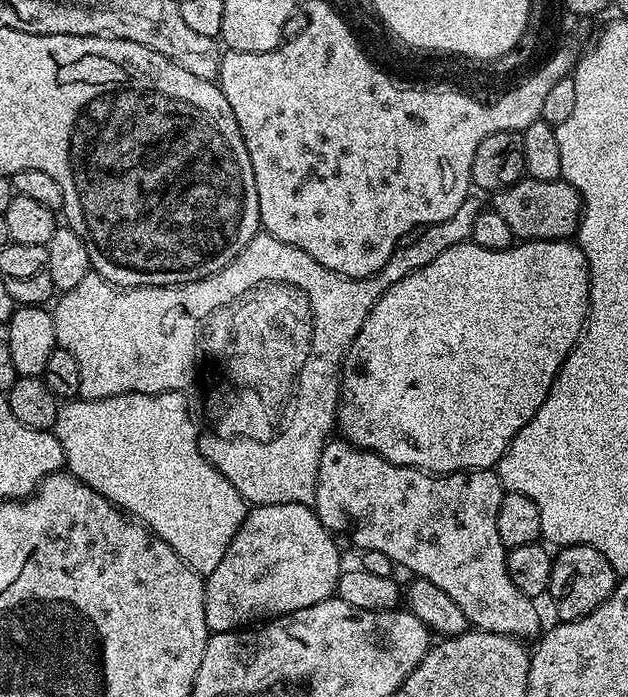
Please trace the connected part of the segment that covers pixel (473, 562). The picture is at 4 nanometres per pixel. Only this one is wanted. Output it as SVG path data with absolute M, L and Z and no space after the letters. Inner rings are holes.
M332 438L325 443L320 455L314 511L317 518L320 519L329 532L333 534L341 532L342 535L349 536L360 547L360 550L382 551L383 554L386 554L386 557L393 560L396 566L401 569L402 567L409 568L413 577L426 582L434 582L434 586L438 586L438 590L442 590L442 594L450 594L450 598L454 598L454 602L458 602L462 614L466 614L469 625L473 629L481 632L493 632L494 634L506 634L528 642L541 635L540 612L536 609L537 601L531 596L522 594L522 590L518 590L518 586L514 586L514 582L508 573L508 553L502 538L498 538L498 522L496 521L498 518L498 506L502 502L504 494L505 490L500 485L500 477L491 468L474 468L471 472L433 474L431 472L423 472L420 468L407 468L401 464L391 464L389 460L384 460L380 457L377 452L368 452L364 448L357 448L356 445L349 444L343 438L337 438L337 440Z

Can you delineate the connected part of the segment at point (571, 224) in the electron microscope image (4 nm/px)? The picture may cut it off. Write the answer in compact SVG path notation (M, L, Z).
M525 178L509 188L500 189L491 197L491 207L502 214L506 226L510 226L513 237L525 240L567 240L575 237L580 229L582 201L573 184L559 180L533 180Z

